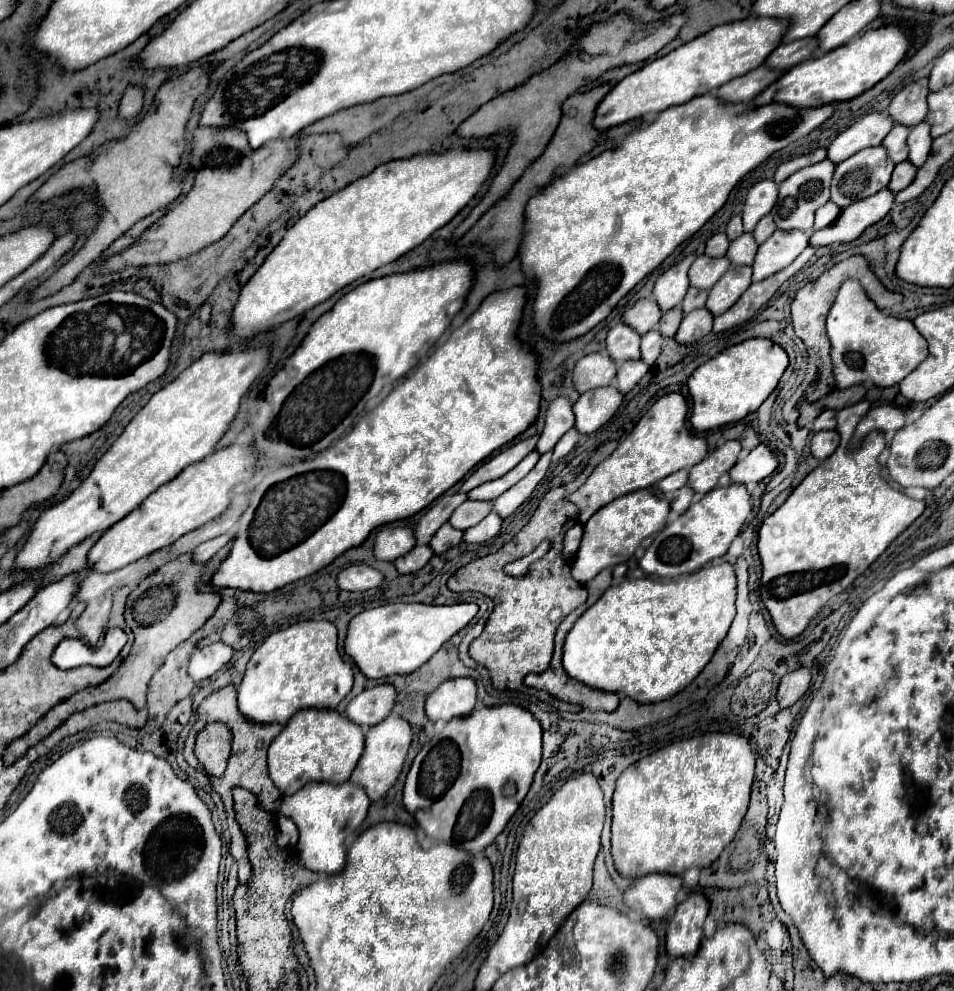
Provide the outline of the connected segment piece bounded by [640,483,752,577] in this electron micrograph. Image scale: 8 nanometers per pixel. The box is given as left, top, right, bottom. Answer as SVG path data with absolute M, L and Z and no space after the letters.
M730 483L728 487L712 489L654 537L644 557L640 559L642 571L646 575L656 577L676 577L692 573L700 569L704 563L722 557L728 551L734 537L740 533L740 527L746 523L750 511L752 511L750 495L744 485Z

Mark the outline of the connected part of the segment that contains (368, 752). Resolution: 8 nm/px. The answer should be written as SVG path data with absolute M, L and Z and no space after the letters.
M388 715L382 723L370 727L368 733L366 733L364 753L362 753L362 757L360 757L358 765L356 765L356 769L352 771L350 783L360 785L360 787L366 791L366 795L370 797L370 801L376 801L376 799L384 797L386 791L394 785L394 781L396 781L398 775L400 775L400 769L402 769L402 763L404 763L404 759L406 759L410 741L412 741L410 723L406 723L406 721L400 719L400 717Z

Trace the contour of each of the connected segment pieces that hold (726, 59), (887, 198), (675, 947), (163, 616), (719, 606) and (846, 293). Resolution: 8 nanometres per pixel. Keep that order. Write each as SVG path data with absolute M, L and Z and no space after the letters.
M742 19L722 27L710 29L706 35L680 45L668 55L644 65L636 73L622 79L598 105L594 115L594 127L606 131L632 119L640 119L646 113L660 113L672 105L682 105L698 95L712 93L724 83L746 75L760 67L764 59L780 45L786 23L778 19Z
M882 189L870 199L860 199L858 203L852 203L850 207L844 207L840 217L826 229L814 231L810 237L810 243L814 247L830 245L830 243L848 243L862 235L862 231L868 225L878 223L894 203L894 193L890 189Z
M690 895L676 907L666 931L666 953L670 957L686 957L698 951L702 941L702 923L708 915L708 901L704 895Z
M180 555L178 559L168 561L162 569L154 571L148 575L130 595L124 611L126 625L130 625L134 633L134 645L130 655L122 661L118 671L106 679L102 685L96 687L86 687L84 691L78 691L70 699L58 703L52 707L22 739L16 739L8 749L4 751L4 763L12 765L18 761L30 747L40 743L40 739L48 737L54 729L58 729L72 713L88 709L92 705L104 703L104 701L116 701L116 699L126 699L134 707L142 709L146 705L146 689L148 681L152 679L154 671L164 663L166 655L178 647L182 641L186 641L196 629L200 629L206 619L216 611L220 597L216 593L198 593L196 591L196 581L200 579L202 565L192 561L192 555Z
M730 563L704 567L680 581L654 581L648 577L622 581L620 585L608 587L604 595L574 623L566 635L562 665L572 679L578 679L588 687L622 693L636 703L666 701L694 681L712 659L736 615L734 601L736 573Z
M846 281L840 287L826 319L826 331L832 343L834 381L838 389L862 385L866 381L872 381L876 387L898 385L928 357L928 343L916 331L914 323L884 315L866 297L858 281Z

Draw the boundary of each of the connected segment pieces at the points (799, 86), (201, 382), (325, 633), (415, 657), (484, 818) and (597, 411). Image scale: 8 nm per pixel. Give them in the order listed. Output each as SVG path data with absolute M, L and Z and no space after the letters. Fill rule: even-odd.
M890 25L866 31L862 37L854 39L848 45L840 45L830 53L824 53L820 57L808 59L792 67L778 81L774 81L760 95L756 95L750 101L750 107L786 103L790 107L810 109L810 107L822 107L826 103L850 101L868 91L870 87L874 87L878 81L882 81L902 61L908 47L910 47L910 35L906 35L904 29L900 27Z
M268 349L226 355L206 353L172 383L154 393L146 407L134 415L122 435L98 459L78 489L64 501L42 511L16 555L14 571L36 571L58 563L74 545L96 533L104 533L134 511L150 493L172 481L182 469L212 453L238 413L242 395L250 389L266 361Z
M304 621L272 633L254 651L238 687L238 709L252 723L286 725L302 709L336 709L352 683L352 667L338 653L336 627L328 621Z
M392 603L358 613L346 631L344 651L354 659L368 679L384 679L390 675L408 675L422 667L452 635L464 629L478 613L476 603L458 605L424 605L424 603Z
M494 705L476 709L464 717L448 721L442 733L432 737L414 757L414 763L406 775L402 805L410 813L416 813L418 825L430 839L446 843L454 843L458 839L458 843L462 843L462 851L478 855L502 833L510 817L524 801L532 785L534 773L540 765L540 753L542 753L542 727L532 717L530 711L518 705ZM508 781L516 783L514 797L502 797L502 785Z
M598 387L598 391L586 391L586 395L580 395L574 403L574 427L580 433L594 433L614 417L622 405L622 399L624 395L616 387Z

